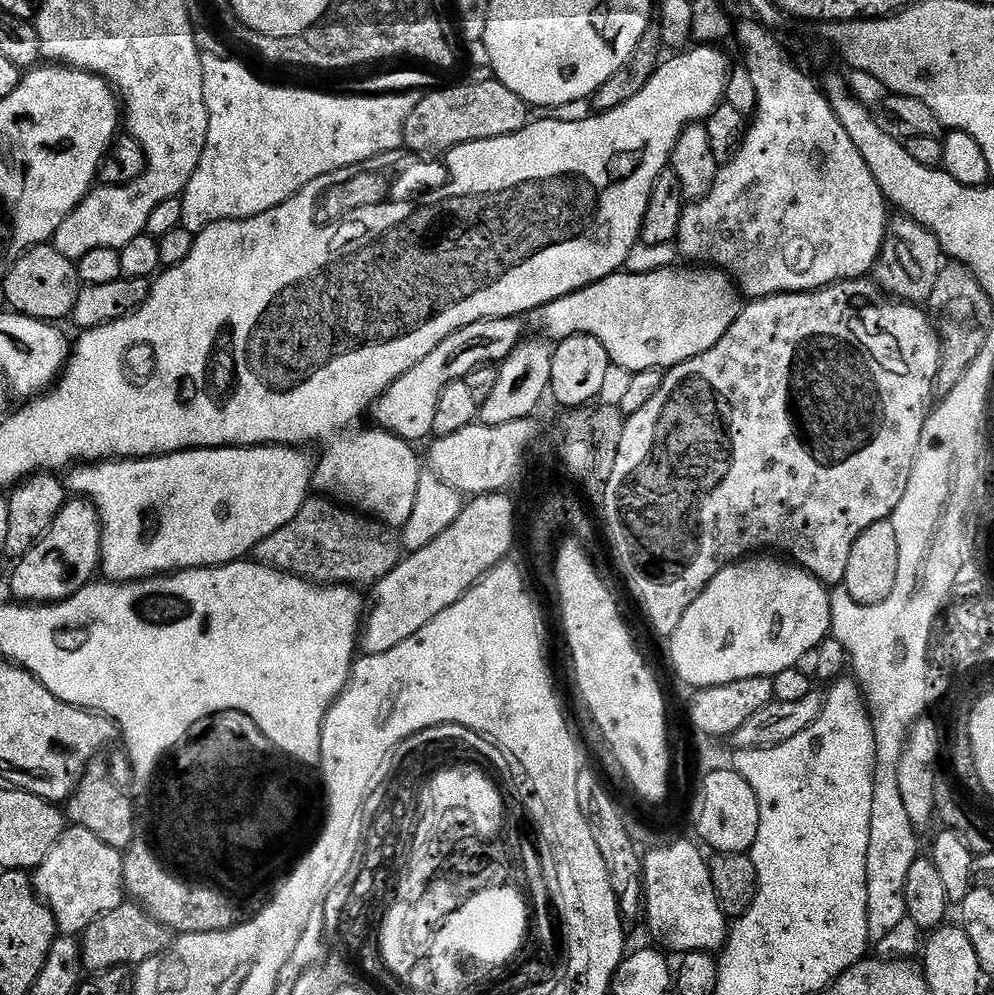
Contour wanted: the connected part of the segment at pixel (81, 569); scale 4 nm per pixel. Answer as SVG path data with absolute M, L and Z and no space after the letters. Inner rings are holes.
M83 498L69 499L62 506L58 518L46 530L46 534L36 545L22 557L15 561L16 569L12 572L12 592L17 601L31 602L37 606L41 604L55 604L58 600L65 600L74 595L79 588L85 588L93 583L100 567L100 543L102 530L100 529L100 515L91 500Z

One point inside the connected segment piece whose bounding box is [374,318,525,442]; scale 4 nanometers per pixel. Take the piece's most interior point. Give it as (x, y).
(407, 409)

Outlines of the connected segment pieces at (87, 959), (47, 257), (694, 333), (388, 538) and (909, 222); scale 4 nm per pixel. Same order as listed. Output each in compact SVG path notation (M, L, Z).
M135 902L119 904L114 910L102 914L82 933L82 964L92 974L103 974L111 968L138 966L159 952L165 952L170 943L169 929L158 923L149 912Z
M51 243L29 248L18 258L18 262L14 262L8 276L2 281L4 296L8 299L7 307L11 311L45 322L67 321L74 310L74 302L78 302L81 287L75 263L58 254Z
M673 266L654 270L653 273L630 273L621 270L586 286L577 292L566 294L531 313L533 320L541 328L549 341L559 342L586 334L598 338L606 346L606 354L610 354L613 365L622 367L630 373L645 372L651 368L667 370L676 364L686 362L706 350L710 350L730 330L730 326L738 318L742 307L742 293L736 283L711 266Z
M309 498L282 526L282 530L274 530L270 538L262 538L258 542L254 553L255 563L265 564L267 568L273 568L279 572L289 572L291 576L301 576L304 580L310 580L313 584L343 584L345 586L375 586L394 566L398 566L402 559L402 540L387 524L381 524L379 520L373 520L343 504L337 504L327 498Z
M896 214L888 222L888 233L876 260L874 282L893 300L924 306L927 305L930 294L934 294L934 286L938 286L938 274L945 263L946 257L940 249L938 238L934 238L926 226L914 222L914 218Z

